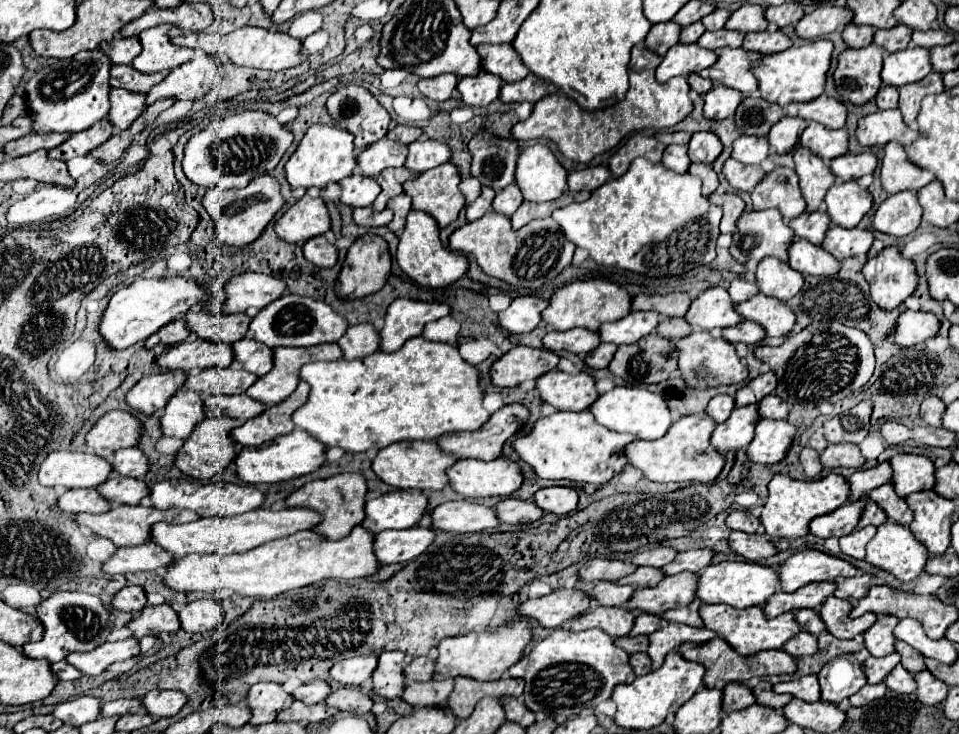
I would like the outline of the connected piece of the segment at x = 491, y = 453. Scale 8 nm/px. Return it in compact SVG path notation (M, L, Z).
M519 403L505 405L493 413L485 427L471 433L445 433L437 439L437 443L445 453L451 453L457 459L475 457L481 461L491 461L501 455L505 441L515 435L519 427L529 421L529 417L531 413L527 407Z

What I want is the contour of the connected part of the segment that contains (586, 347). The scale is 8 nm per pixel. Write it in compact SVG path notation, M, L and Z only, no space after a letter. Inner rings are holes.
M569 329L569 331L549 331L543 337L543 347L555 353L571 351L575 355L591 353L599 345L599 333L589 329Z

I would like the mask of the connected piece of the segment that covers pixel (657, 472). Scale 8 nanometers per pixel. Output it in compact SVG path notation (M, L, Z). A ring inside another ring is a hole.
M685 415L673 427L669 433L655 441L635 441L631 443L625 453L629 455L629 463L645 473L649 481L657 483L669 483L669 481L701 481L709 483L715 481L717 475L725 467L725 455L721 455L711 443L711 433L715 429L715 421L709 415Z

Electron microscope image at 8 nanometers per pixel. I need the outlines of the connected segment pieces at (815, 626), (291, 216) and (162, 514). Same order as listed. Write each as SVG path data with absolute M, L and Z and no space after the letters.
M799 609L795 611L795 621L799 623L799 627L811 635L819 635L825 631L821 619L817 619L817 611L813 609Z
M305 195L277 223L275 231L287 243L305 243L331 229L331 217L323 199Z
M119 505L115 509L109 509L107 513L101 513L101 515L93 515L93 513L79 513L75 519L79 525L91 529L95 535L99 537L107 537L111 539L117 547L123 547L123 545L143 545L151 539L151 527L159 521L167 521L167 523L189 523L189 521L195 521L199 515L195 515L193 511L185 511L185 509L167 509L167 511L161 511L161 509L155 509L155 507L143 507L143 505L137 505L137 507L129 507L129 505Z

